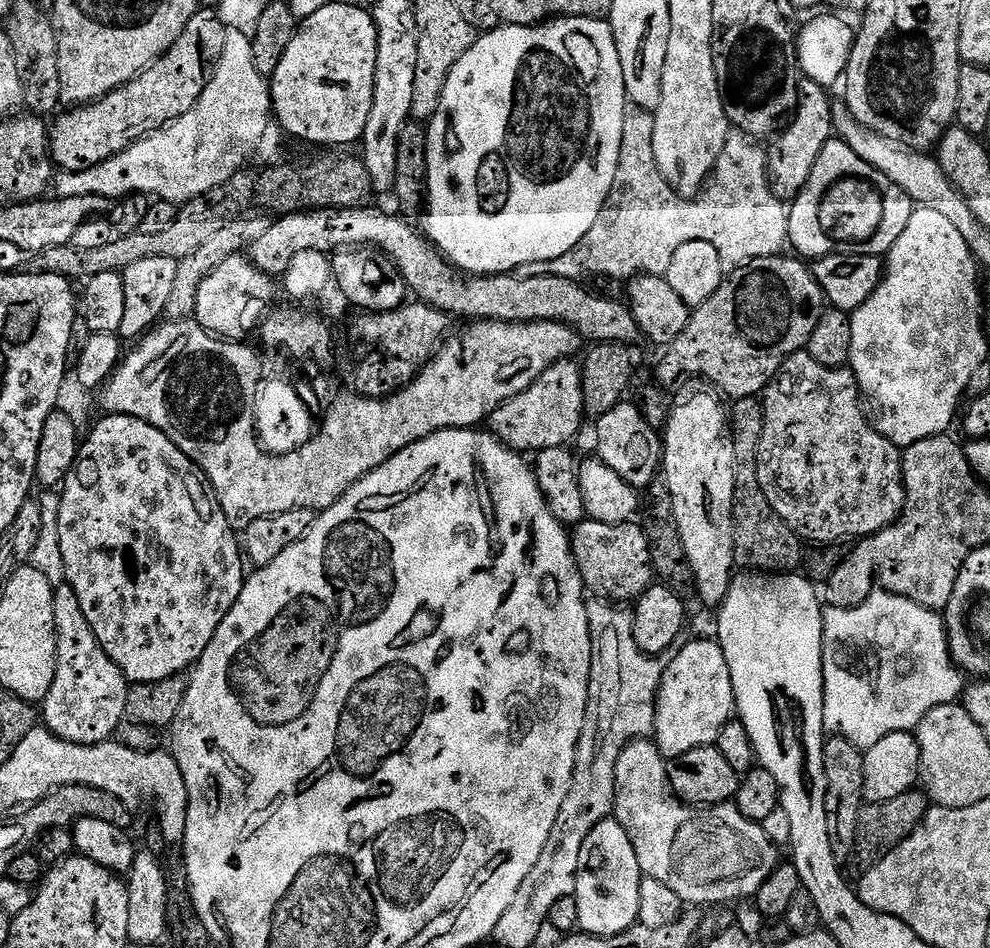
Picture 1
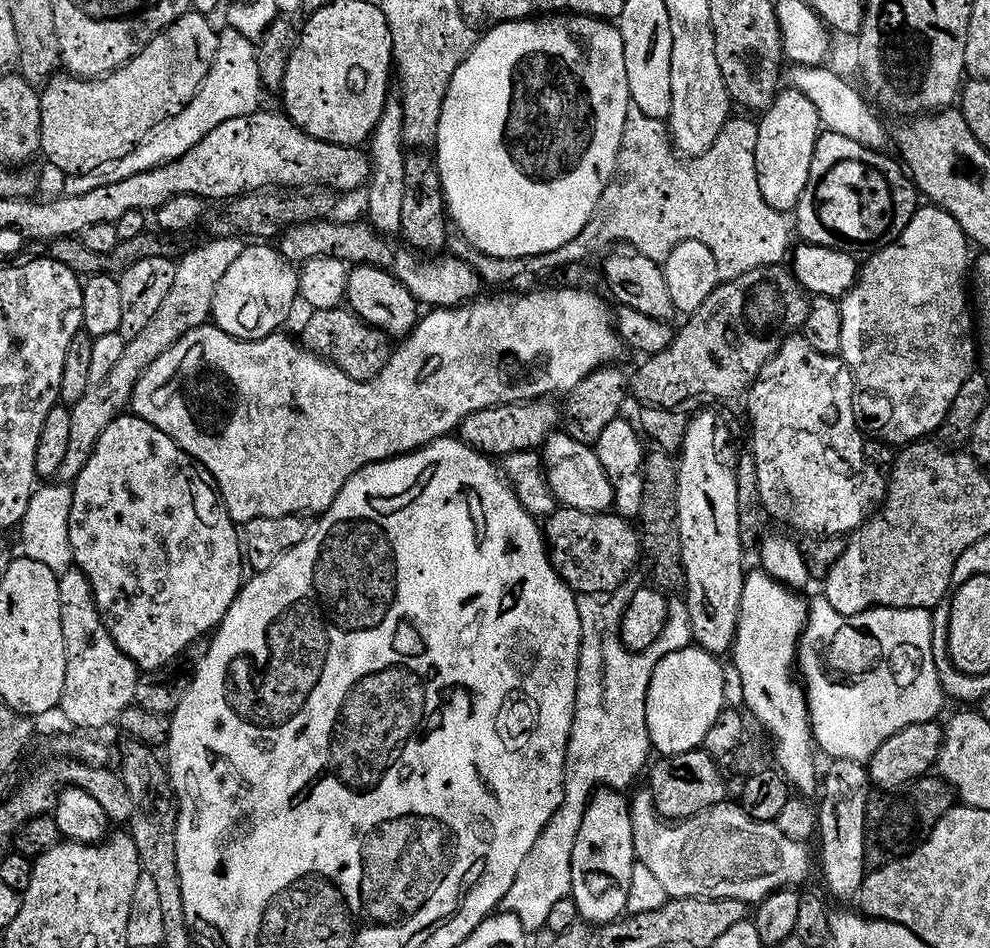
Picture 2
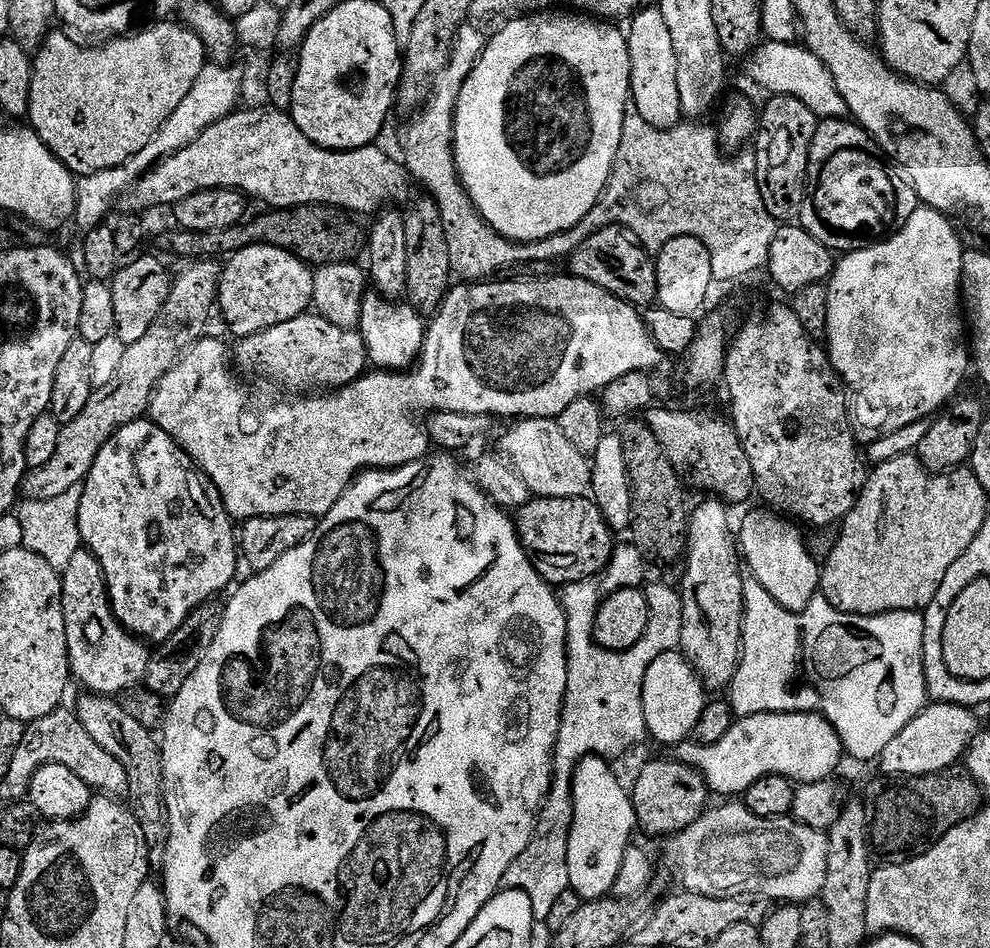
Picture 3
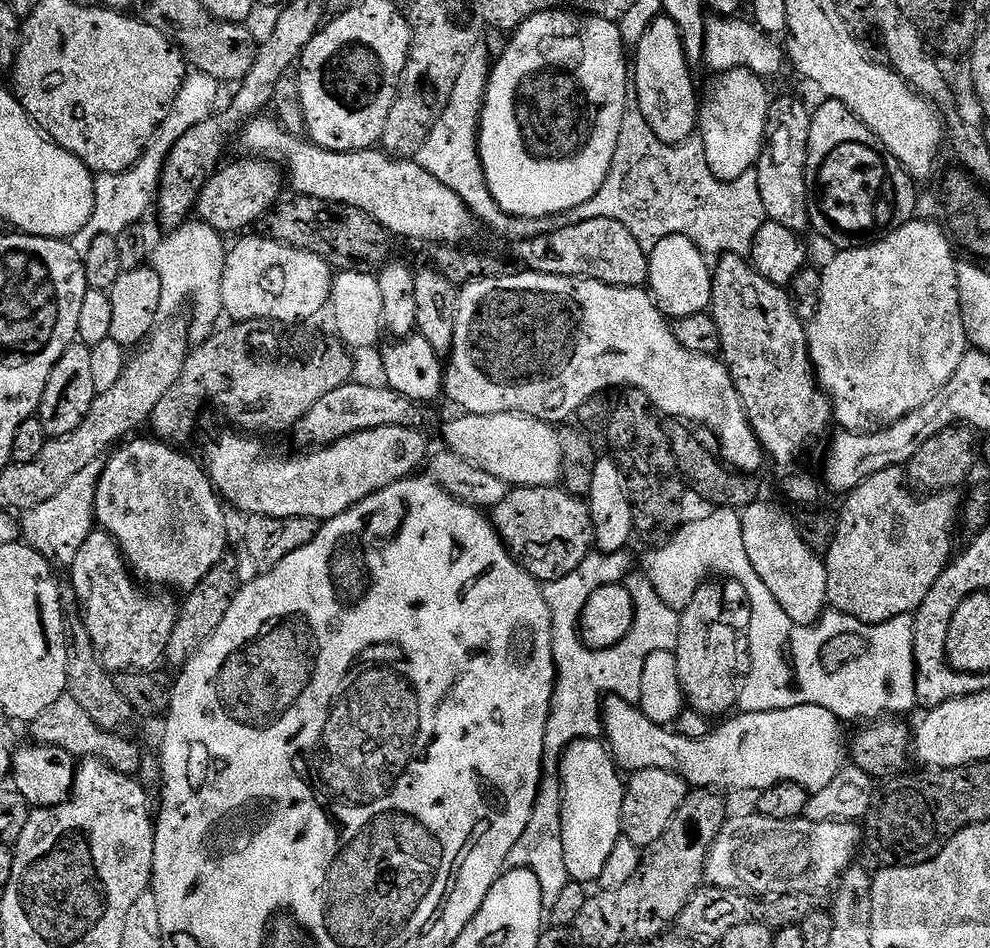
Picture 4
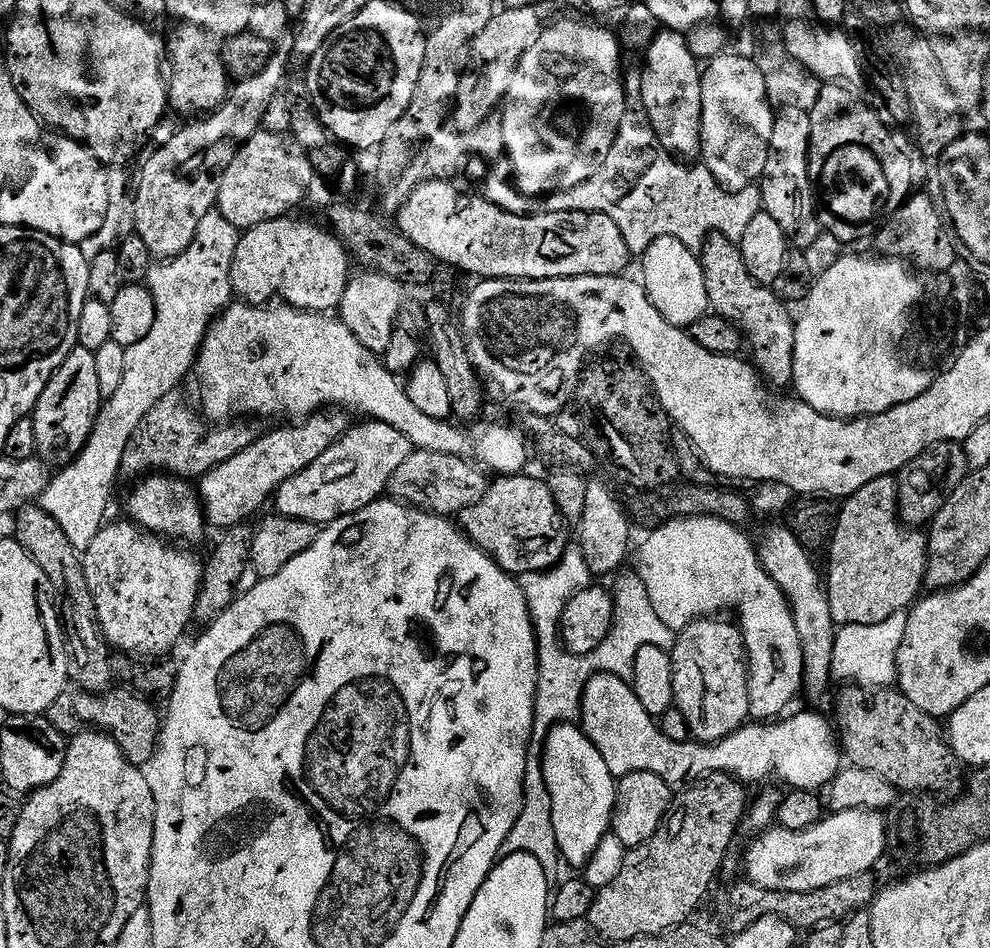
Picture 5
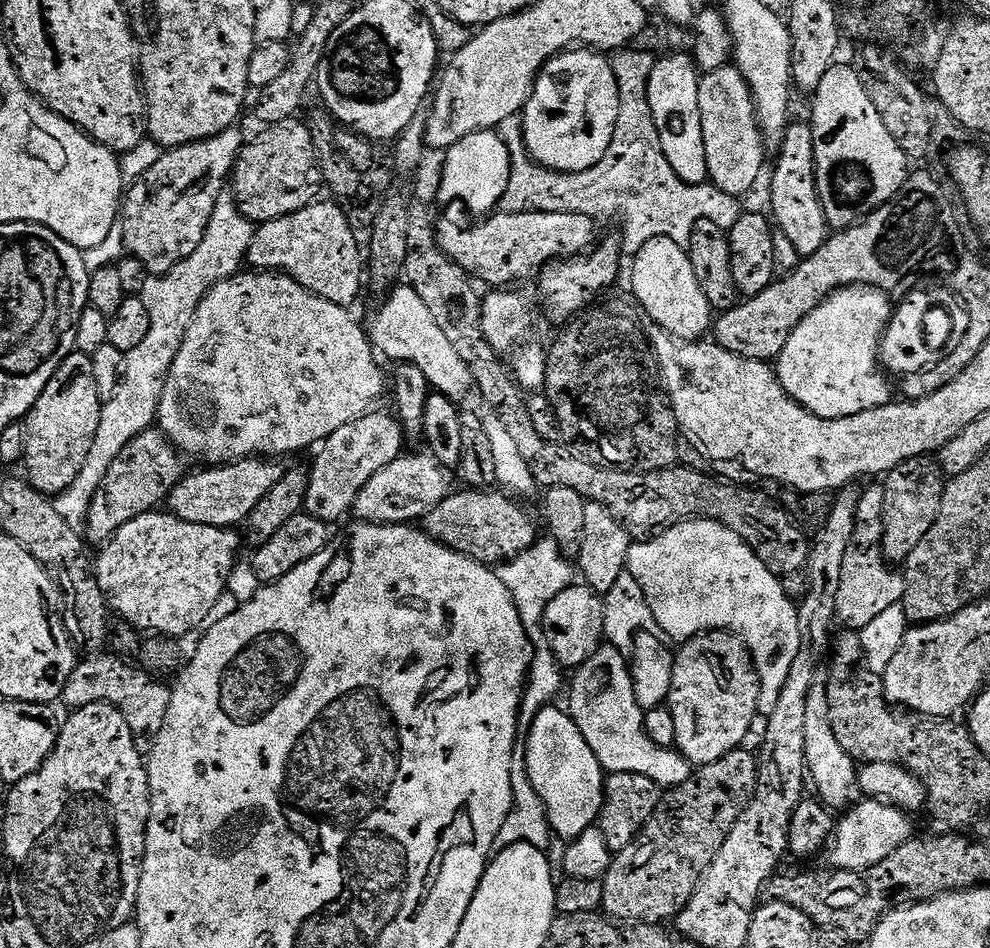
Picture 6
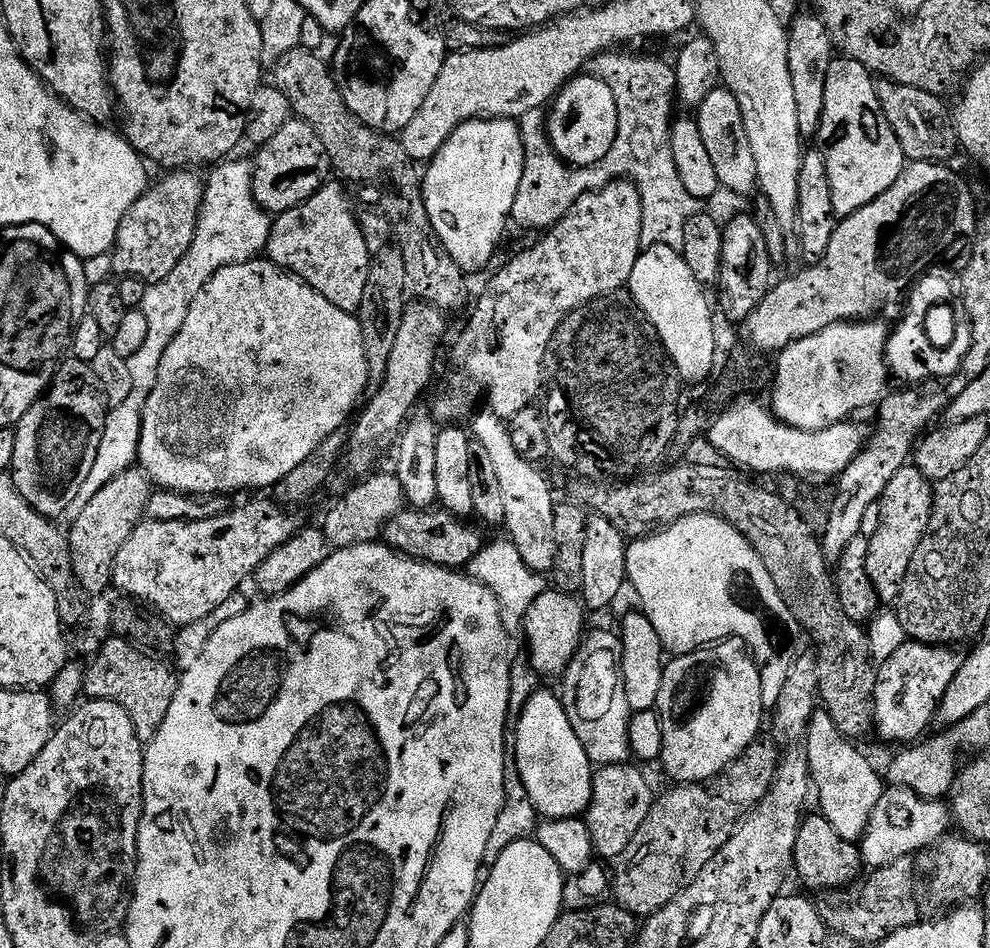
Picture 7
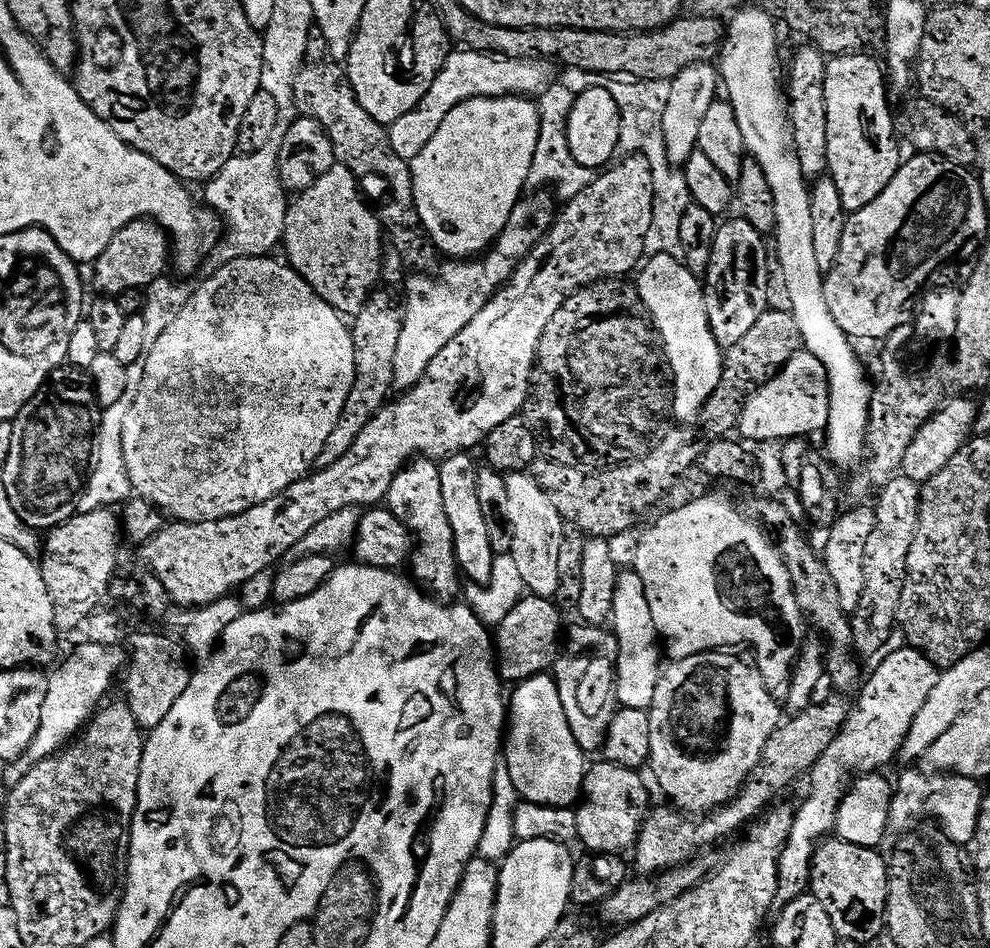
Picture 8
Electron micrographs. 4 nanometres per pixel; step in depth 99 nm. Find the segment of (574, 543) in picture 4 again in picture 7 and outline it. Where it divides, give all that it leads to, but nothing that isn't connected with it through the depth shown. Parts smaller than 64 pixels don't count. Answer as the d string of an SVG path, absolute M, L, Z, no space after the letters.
M405 510L385 526L383 543L389 548L409 556L411 560L423 560L425 564L439 564L442 568L464 570L486 544L480 537L481 529L475 523L443 510Z

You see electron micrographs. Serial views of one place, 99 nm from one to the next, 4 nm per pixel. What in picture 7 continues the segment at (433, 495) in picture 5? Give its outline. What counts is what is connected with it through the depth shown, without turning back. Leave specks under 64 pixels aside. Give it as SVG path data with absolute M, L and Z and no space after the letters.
M388 474L388 476L371 476L372 475L369 475L367 478L364 478L369 478L369 480L362 481L357 488L350 489L349 492L325 514L322 527L326 538L332 543L333 549L349 548L350 546L370 544L379 541L385 526L387 526L399 512L405 511L406 501L404 491L402 490L398 477L396 477L395 474Z

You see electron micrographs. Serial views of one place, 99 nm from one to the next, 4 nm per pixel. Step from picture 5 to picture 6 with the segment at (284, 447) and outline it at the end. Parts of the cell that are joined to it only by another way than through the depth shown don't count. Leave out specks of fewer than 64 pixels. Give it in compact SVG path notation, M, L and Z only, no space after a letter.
M249 458L236 460L233 464L208 466L204 472L189 471L180 479L180 484L168 495L166 508L171 515L194 526L214 526L235 529L247 521L248 516L278 486L284 477L285 465L276 458Z

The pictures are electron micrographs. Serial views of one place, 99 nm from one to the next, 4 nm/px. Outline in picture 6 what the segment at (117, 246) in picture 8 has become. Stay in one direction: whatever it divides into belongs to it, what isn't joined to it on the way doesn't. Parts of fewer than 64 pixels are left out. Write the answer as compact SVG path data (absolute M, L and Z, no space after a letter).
M239 127L227 128L214 138L199 140L181 148L169 148L144 172L144 177L136 185L127 189L122 200L122 225L124 227L124 251L127 255L138 258L142 266L146 266L149 276L165 276L178 262L190 258L198 246L202 246L202 238L206 234L206 226L210 226L210 214L214 214L214 206L218 198L226 190L227 182L233 175L236 159L246 143L246 136L239 132Z

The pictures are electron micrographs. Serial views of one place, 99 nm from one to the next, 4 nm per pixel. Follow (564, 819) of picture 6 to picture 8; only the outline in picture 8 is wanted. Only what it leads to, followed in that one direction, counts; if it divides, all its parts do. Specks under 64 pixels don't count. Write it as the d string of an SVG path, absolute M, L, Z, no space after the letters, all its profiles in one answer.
M551 675L531 676L515 685L516 693L510 696L510 711L506 716L506 739L502 744L502 760L508 763L506 775L514 778L518 794L529 804L549 804L555 808L572 808L584 791L586 754L574 742L570 734L570 722L566 722L566 710L562 710L562 698Z

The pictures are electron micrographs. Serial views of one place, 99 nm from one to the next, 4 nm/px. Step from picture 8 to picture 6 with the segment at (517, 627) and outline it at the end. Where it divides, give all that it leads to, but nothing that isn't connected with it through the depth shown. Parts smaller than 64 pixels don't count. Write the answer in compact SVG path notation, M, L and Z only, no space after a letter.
M574 582L544 611L544 634L556 663L564 670L575 670L584 665L602 646L604 637L605 597L583 582Z

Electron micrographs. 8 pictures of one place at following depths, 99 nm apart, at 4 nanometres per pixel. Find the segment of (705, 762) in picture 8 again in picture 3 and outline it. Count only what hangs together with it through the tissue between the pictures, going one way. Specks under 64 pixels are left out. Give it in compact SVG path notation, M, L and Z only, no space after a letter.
M704 498L697 508L693 507L690 512L690 519L688 522L688 546L686 549L686 561L688 560L688 569L684 572L684 588L679 589L681 604L682 604L682 634L679 651L682 653L685 660L692 665L696 670L696 675L704 681L705 689L712 690L712 688L727 689L732 683L732 679L736 677L736 671L740 665L740 653L742 651L742 633L744 630L744 576L742 569L742 560L738 555L738 544L734 539L734 528L728 525L729 509L725 507L721 501L715 498Z

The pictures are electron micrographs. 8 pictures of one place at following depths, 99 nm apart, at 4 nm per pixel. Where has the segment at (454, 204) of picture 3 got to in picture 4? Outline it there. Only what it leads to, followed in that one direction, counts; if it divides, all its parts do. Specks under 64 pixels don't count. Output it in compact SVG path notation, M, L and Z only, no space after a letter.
M469 66L462 70L442 118L436 123L414 159L427 172L434 174L434 178L438 178L442 186L454 190L454 194L462 198L464 205L476 215L477 221L483 227L485 224L496 236L508 236L512 227L518 224L517 217L507 216L498 206L498 202L494 202L484 177L484 168L480 164L480 111L484 108L484 91L488 88L489 75L487 67Z

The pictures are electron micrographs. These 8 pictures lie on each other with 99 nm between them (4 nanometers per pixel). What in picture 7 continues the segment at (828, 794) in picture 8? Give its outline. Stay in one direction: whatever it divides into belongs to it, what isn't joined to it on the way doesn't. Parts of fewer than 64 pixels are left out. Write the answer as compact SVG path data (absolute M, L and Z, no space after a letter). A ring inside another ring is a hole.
M905 642L889 660L879 665L876 674L875 735L893 740L896 746L919 741L936 720L936 710L944 701L950 682L960 670L961 653L948 646ZM921 735L921 736L920 736Z

